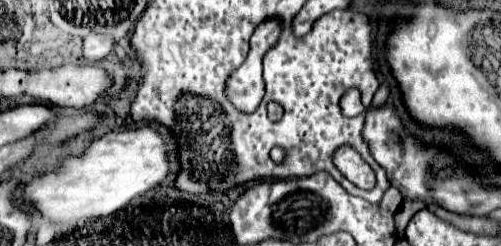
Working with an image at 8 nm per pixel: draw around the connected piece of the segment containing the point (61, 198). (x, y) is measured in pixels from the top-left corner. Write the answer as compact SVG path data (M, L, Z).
M151 128L109 132L95 140L85 154L65 158L61 166L45 176L33 178L25 186L25 198L53 222L73 222L79 218L105 218L125 208L133 198L153 190L169 176L169 158L163 136Z

